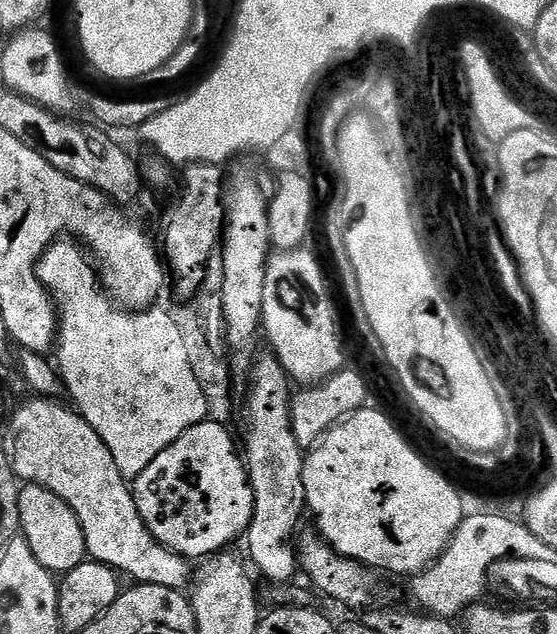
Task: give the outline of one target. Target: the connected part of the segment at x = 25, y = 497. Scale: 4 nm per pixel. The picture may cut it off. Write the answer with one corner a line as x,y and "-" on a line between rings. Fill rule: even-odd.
25,483
20,489
20,512
22,538
30,550
34,550
34,558
38,558
38,562
42,562
48,572
63,574
85,563
88,551
82,526
74,510
70,510
70,506
66,506
58,494
46,490
40,484

